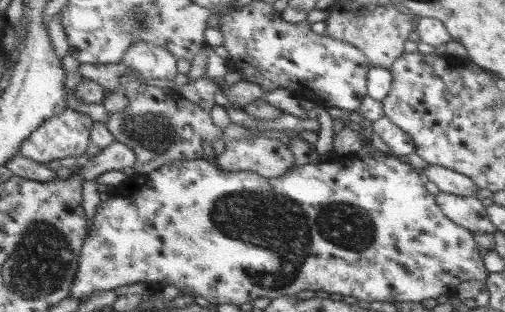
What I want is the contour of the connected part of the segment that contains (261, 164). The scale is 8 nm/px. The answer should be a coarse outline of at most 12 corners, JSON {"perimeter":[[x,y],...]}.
{"perimeter":[[280,139],[230,140],[217,158],[226,171],[275,179],[294,162]]}

